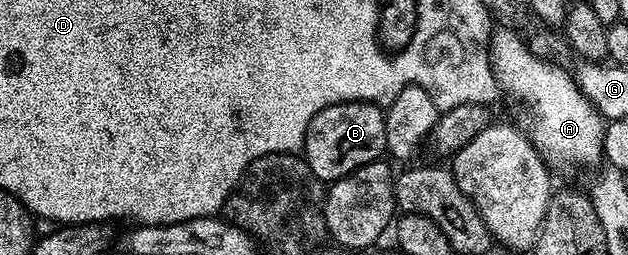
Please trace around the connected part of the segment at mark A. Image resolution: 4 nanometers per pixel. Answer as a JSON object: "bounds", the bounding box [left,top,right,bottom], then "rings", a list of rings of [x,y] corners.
{"bounds":[491,26,605,169],"rings":[[[499,26],[491,33],[491,69],[499,82],[502,95],[512,96],[520,100],[527,107],[527,124],[525,131],[531,140],[531,145],[539,151],[539,156],[552,169],[563,168],[566,164],[595,164],[598,165],[604,159],[603,134],[605,121],[598,110],[591,105],[589,98],[581,94],[581,90],[575,84],[574,77],[559,68],[558,63],[542,60],[541,57],[532,54],[527,47],[526,39],[514,32],[514,27]]]}

